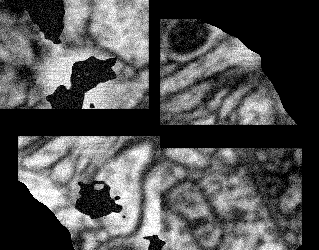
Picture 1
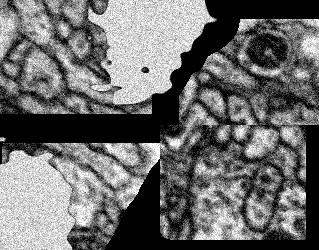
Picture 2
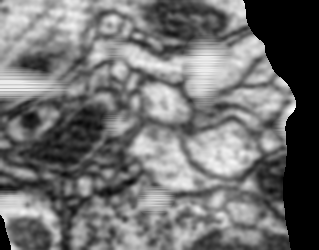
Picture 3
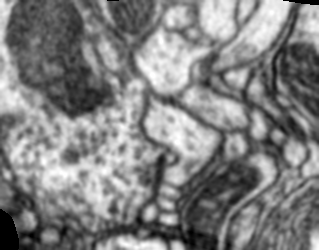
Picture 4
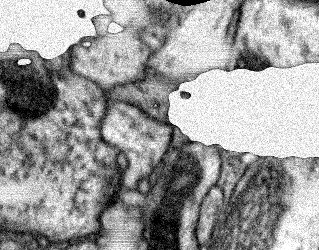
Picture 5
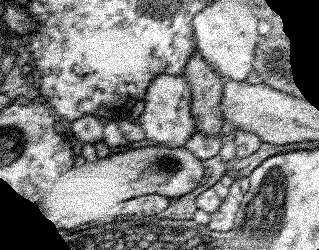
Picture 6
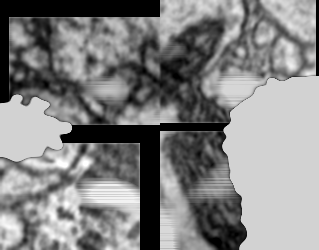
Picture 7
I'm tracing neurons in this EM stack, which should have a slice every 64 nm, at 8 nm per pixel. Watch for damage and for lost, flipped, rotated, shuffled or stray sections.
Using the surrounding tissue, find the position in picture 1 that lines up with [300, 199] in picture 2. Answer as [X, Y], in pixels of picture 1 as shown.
[161, 229]

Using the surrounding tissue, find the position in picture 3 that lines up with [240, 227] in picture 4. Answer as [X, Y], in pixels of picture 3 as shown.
[46, 115]

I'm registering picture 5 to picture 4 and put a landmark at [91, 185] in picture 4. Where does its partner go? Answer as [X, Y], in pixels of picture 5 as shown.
[51, 193]

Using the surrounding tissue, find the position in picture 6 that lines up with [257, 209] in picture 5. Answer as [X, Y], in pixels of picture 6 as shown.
[159, 249]

